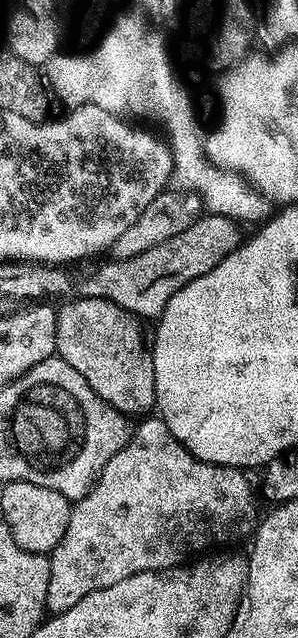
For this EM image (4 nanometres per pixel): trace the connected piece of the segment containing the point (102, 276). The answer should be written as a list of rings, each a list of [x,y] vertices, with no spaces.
[[[201,214],[182,233],[161,241],[154,249],[138,253],[138,257],[112,259],[104,263],[84,283],[83,294],[90,299],[114,301],[122,309],[141,320],[155,320],[166,309],[166,301],[178,289],[194,281],[202,273],[210,273],[214,265],[221,263],[242,242],[241,228],[232,219],[221,215]]]

